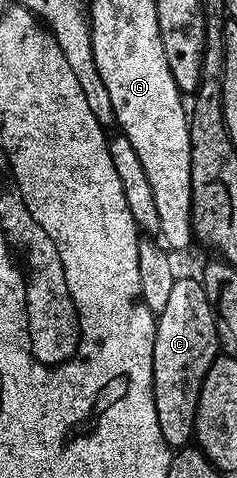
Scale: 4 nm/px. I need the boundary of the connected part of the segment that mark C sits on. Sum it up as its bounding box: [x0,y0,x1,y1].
[154,278,220,449]

